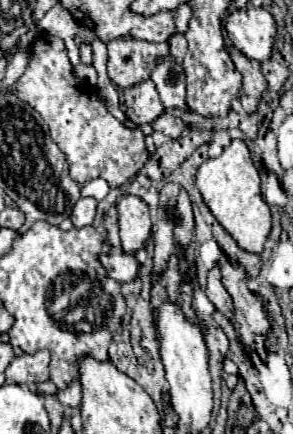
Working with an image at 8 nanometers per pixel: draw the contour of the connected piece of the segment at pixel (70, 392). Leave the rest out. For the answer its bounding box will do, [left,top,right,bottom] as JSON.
[58,381,82,409]

